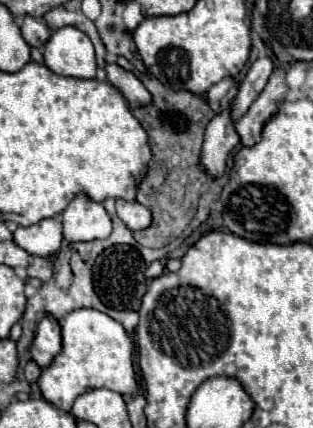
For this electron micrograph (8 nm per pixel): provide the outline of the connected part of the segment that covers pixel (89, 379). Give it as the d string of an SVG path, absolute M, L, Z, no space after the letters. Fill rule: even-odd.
M77 309L63 319L61 336L61 353L39 377L39 389L49 403L69 411L75 397L89 389L105 387L121 395L133 395L137 391L139 385L133 369L133 343L121 323L97 309Z

